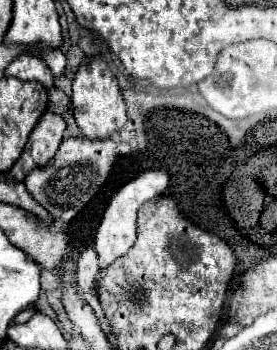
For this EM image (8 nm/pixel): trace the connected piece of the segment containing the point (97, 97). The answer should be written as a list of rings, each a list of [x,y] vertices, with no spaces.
[[[91,58],[86,63],[79,66],[75,80],[73,80],[73,116],[77,120],[77,126],[81,130],[83,136],[93,138],[93,140],[101,140],[101,138],[109,138],[113,132],[121,130],[123,124],[127,122],[127,114],[125,114],[125,102],[117,84],[117,78],[113,76],[113,72],[109,70],[107,63],[101,58]]]

